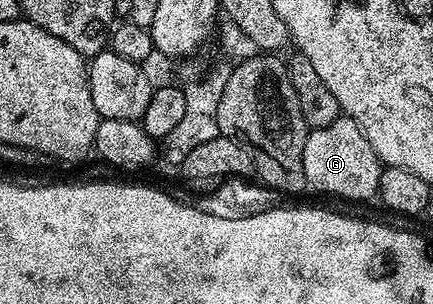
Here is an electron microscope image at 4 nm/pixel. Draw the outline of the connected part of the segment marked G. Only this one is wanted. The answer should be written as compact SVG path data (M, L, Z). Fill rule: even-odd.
M341 117L333 121L333 125L308 130L303 160L308 184L327 195L367 199L378 192L381 161L375 156L363 130L351 119Z

